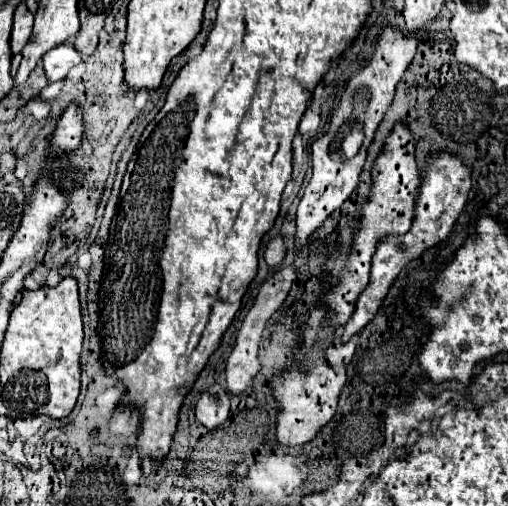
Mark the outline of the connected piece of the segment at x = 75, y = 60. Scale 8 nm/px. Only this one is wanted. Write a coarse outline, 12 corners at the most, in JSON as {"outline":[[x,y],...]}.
{"outline":[[70,43],[42,57],[48,81],[62,81],[80,63]]}

